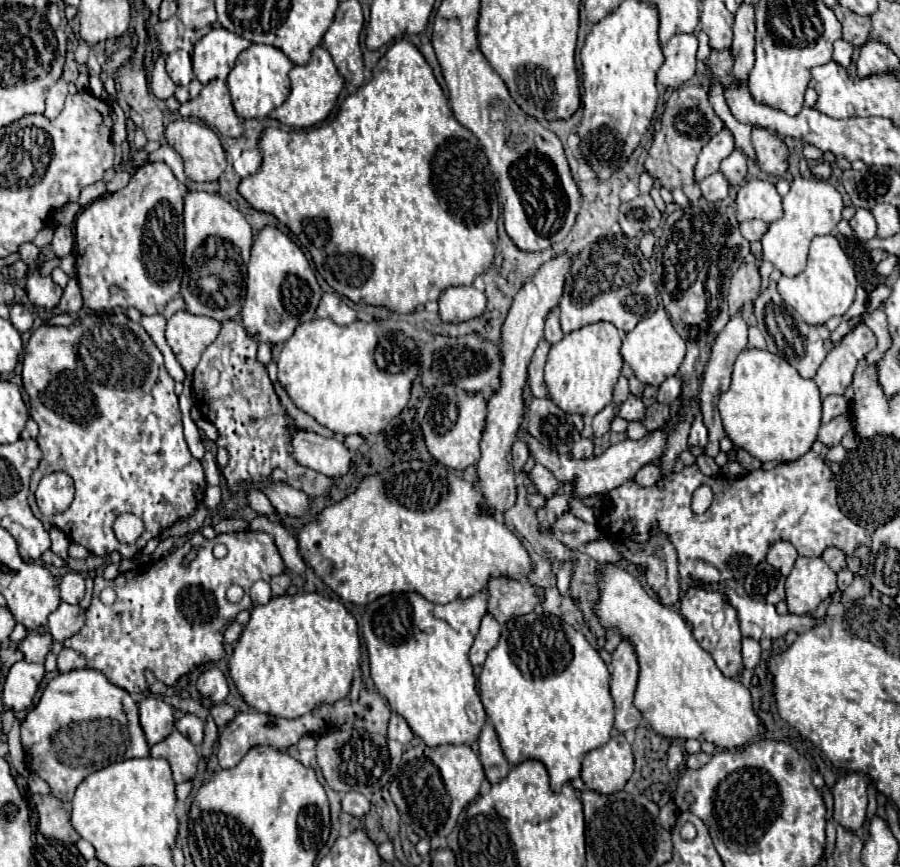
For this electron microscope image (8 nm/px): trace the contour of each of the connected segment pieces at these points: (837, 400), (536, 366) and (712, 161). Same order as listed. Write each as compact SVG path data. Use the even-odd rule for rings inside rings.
M831 395L823 399L823 423L843 413L849 413L849 401L843 395Z
M541 339L541 343L537 345L533 359L529 363L529 385L535 397L547 397L547 387L543 383L543 367L547 363L547 353L549 353L549 341Z
M723 129L721 133L717 133L701 151L699 155L699 161L695 165L695 171L693 171L693 177L695 181L699 183L701 179L705 179L707 175L719 171L719 163L735 149L735 143L733 143L733 135L729 129Z

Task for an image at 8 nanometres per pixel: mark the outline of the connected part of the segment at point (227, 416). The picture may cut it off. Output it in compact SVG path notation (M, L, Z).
M229 319L221 323L217 339L205 349L193 373L195 405L201 415L217 427L217 447L225 447L229 451L229 463L223 469L229 489L239 491L267 481L271 471L281 467L287 473L291 487L305 491L307 495L323 495L333 485L333 479L317 471L309 471L309 467L301 467L289 459L289 431L295 431L295 427L279 403L265 365L255 357L257 347L259 341L251 337L239 321Z

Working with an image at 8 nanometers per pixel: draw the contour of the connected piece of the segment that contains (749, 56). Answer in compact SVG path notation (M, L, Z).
M741 3L739 11L735 13L733 23L733 45L731 51L735 55L733 75L735 81L747 79L753 67L753 47L755 47L755 7Z

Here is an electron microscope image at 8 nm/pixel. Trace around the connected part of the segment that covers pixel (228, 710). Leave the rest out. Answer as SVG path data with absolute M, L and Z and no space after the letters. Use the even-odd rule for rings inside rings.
M227 703L214 705L209 709L209 711L210 714L213 715L213 719L215 719L215 723L217 723L219 727L227 725L227 723L235 717L235 709Z

